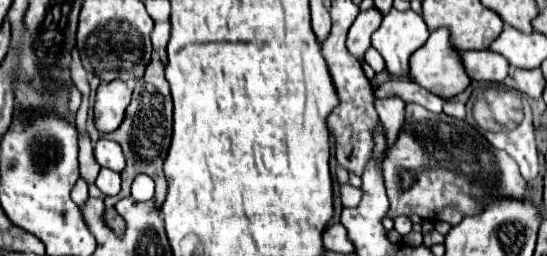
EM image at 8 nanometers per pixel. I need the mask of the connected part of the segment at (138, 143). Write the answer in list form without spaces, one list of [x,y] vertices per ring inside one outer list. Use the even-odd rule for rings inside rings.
[[[152,58],[144,78],[138,80],[134,94],[132,94],[132,102],[126,110],[124,122],[120,124],[118,130],[114,130],[112,134],[108,134],[108,138],[116,140],[122,146],[122,152],[126,156],[126,168],[122,170],[122,190],[116,198],[104,200],[106,210],[104,210],[104,222],[108,224],[108,228],[114,230],[114,234],[124,234],[124,226],[116,226],[114,224],[114,204],[124,198],[130,196],[130,184],[138,174],[148,174],[154,182],[156,182],[156,194],[154,194],[154,202],[156,208],[162,206],[164,198],[166,198],[166,178],[162,172],[162,164],[164,158],[168,154],[168,146],[170,146],[170,138],[172,138],[172,98],[170,98],[170,88],[168,82],[164,78],[164,66],[158,58]]]

